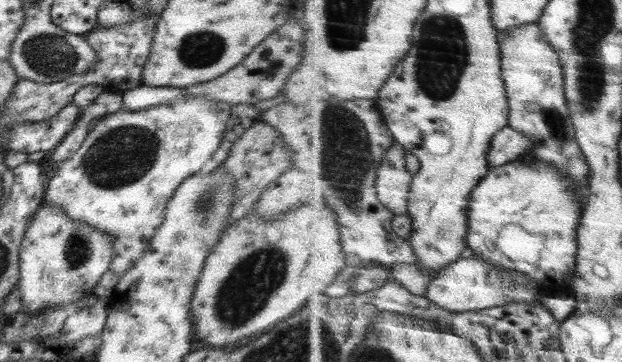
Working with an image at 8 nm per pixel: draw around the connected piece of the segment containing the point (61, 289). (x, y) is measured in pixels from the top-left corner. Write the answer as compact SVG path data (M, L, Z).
M40 206L20 243L20 278L16 291L25 310L35 314L51 306L76 303L92 293L92 288L111 266L114 241L111 234L73 220L61 206Z

